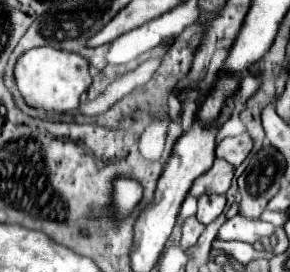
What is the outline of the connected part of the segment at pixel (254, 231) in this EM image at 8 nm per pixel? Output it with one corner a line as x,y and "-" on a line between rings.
240,215
228,219
220,231
218,231
218,239
222,241
246,241
246,243
256,243
262,237
272,237
274,235
274,225
266,223
266,221
248,221
242,219

